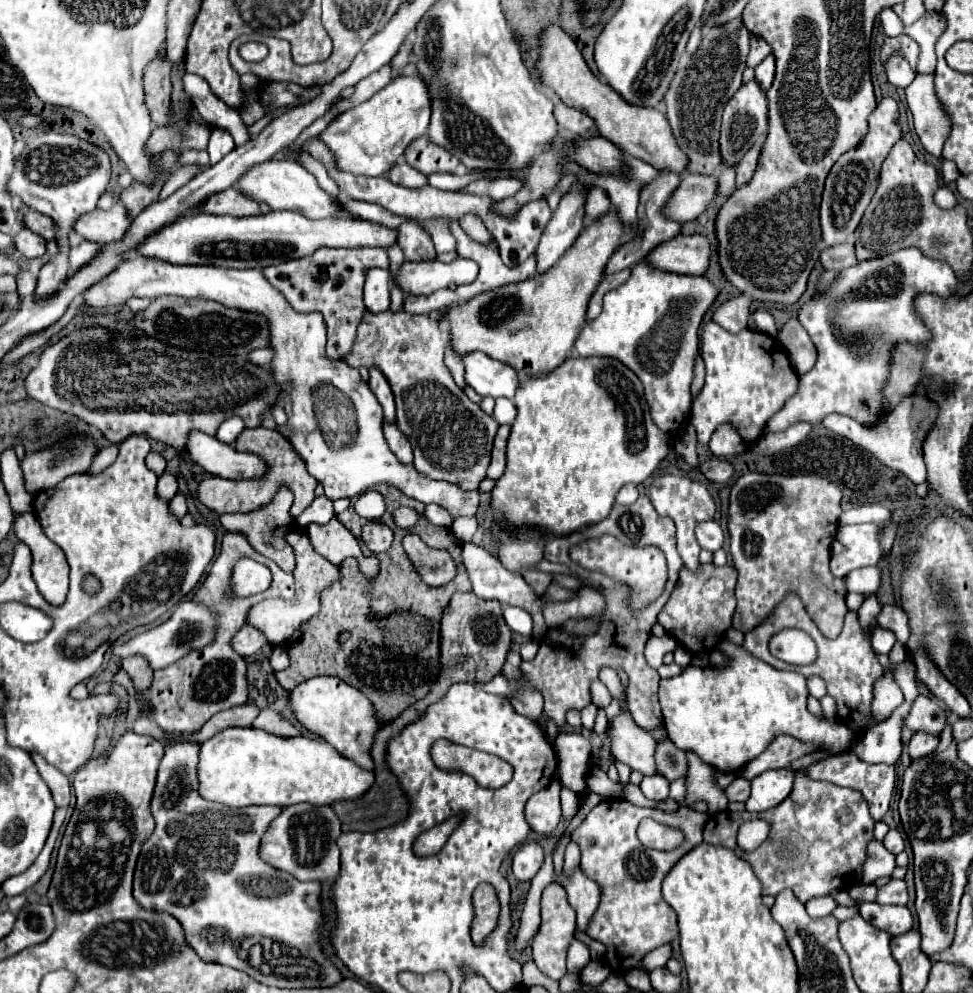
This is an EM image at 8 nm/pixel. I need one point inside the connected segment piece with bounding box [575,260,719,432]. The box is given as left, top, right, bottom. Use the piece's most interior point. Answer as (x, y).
(651, 322)

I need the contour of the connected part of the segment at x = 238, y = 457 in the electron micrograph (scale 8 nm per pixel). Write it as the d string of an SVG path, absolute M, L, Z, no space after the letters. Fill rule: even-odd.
M191 434L187 452L197 464L219 478L241 480L241 476L263 478L267 474L267 462L261 456L253 452L237 452L233 446L207 434Z

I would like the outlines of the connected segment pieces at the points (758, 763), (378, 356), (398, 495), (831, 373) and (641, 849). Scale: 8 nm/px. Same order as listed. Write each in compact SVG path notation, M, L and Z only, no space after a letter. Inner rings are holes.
M775 736L775 740L771 740L771 744L767 746L767 750L763 754L759 754L755 760L751 760L745 770L739 774L741 778L753 780L755 776L773 770L773 768L787 768L793 760L805 756L811 752L811 746L791 738L791 736Z
M367 312L361 318L361 324L357 328L355 344L349 356L345 358L347 364L353 368L361 366L379 366L383 374L387 376L391 390L395 394L395 404L397 404L397 424L403 428L403 434L409 436L413 452L415 452L415 468L429 478L435 480L447 480L459 484L463 490L479 490L479 484L485 480L487 466L491 462L491 448L493 448L493 438L499 428L499 424L487 416L477 404L473 404L463 390L453 382L453 376L449 368L443 362L445 346L449 346L449 332L439 328L439 322L433 316L415 316L407 312Z
M377 486L379 494L387 502L387 512L381 516L381 522L389 522L389 528L395 532L395 540L389 552L379 554L381 570L371 582L359 570L357 560L347 558L339 568L343 572L341 582L335 582L331 590L323 590L323 610L307 624L303 624L291 638L289 638L289 658L291 666L283 672L277 672L277 680L285 690L293 690L301 680L309 680L315 676L337 676L343 682L351 684L359 692L363 692L377 708L379 718L383 722L395 720L405 708L413 702L427 696L431 684L439 676L441 660L439 660L439 632L435 634L399 634L399 620L403 622L439 622L441 614L447 608L455 590L471 590L471 582L467 578L463 560L461 560L461 546L459 538L451 534L449 528L433 526L425 516L425 504L407 498L403 492L391 486ZM401 506L413 506L419 510L421 520L413 530L401 530L395 526L391 512ZM405 532L417 532L421 540L429 548L443 548L447 550L457 562L457 576L451 584L443 588L429 588L425 582L419 580L415 566L407 558L401 546L401 538ZM373 612L379 618L375 622L367 620L367 614ZM345 636L347 640L341 640ZM419 648L419 658L411 658ZM323 654L323 660L321 660Z
M903 248L903 250L897 250L895 254L889 254L887 258L875 258L871 262L861 262L853 268L843 270L835 278L835 282L831 282L825 294L811 298L801 308L801 326L807 330L813 344L817 346L817 352L819 352L817 364L813 366L811 372L799 376L797 392L771 418L771 422L767 422L765 430L767 432L785 430L787 426L801 422L801 420L819 424L823 416L833 414L833 412L847 414L865 426L875 426L883 422L883 418L887 416L883 390L887 386L895 348L903 342L913 344L913 346L931 342L931 330L923 322L919 322L921 318L913 306L919 292L935 294L939 298L951 298L957 292L957 276L945 262L935 262L927 258L925 254L921 254L921 250Z
M603 800L571 832L571 840L581 846L583 872L591 874L591 878L603 886L603 902L599 904L587 934L607 946L605 960L615 972L641 968L641 960L647 952L669 944L679 934L677 916L661 896L661 882L673 868L675 860L703 842L705 820L707 814L687 808L679 808L675 814L665 814L661 810L633 806L631 802ZM647 816L665 826L679 828L685 836L683 844L667 852L645 848L635 830Z

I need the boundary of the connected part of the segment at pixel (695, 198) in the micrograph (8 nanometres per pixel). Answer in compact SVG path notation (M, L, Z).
M685 174L679 184L679 190L675 190L671 206L667 206L667 214L671 214L671 218L679 218L681 222L689 222L701 216L715 198L717 198L715 176Z

